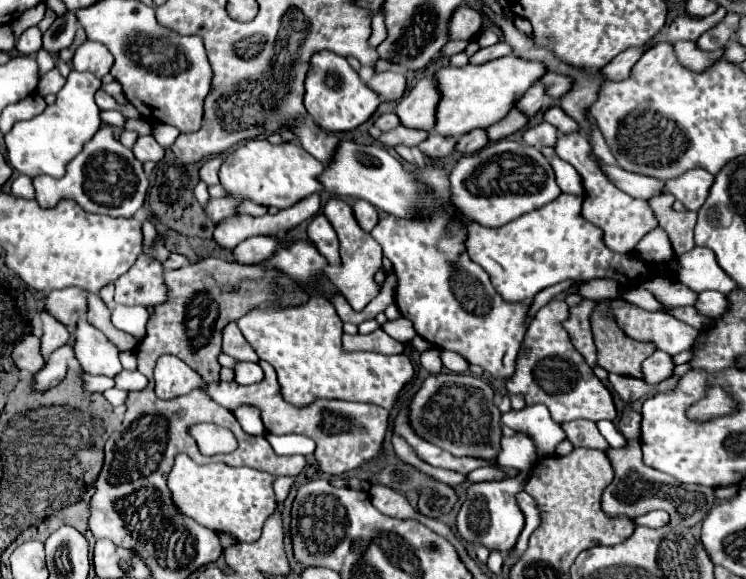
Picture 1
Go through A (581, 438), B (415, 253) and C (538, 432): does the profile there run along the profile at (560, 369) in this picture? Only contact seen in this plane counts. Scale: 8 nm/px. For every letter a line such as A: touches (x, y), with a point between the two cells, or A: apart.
A: touches (580, 418)
B: touches (517, 354)
C: touches (547, 409)

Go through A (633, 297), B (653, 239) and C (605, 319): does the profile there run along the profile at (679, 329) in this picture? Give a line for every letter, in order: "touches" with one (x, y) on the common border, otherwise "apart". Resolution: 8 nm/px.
A: touches (639, 306)
B: apart
C: touches (625, 332)

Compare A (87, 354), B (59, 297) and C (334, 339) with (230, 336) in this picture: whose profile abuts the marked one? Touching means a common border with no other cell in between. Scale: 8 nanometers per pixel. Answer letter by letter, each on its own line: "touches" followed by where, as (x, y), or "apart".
A: apart
B: apart
C: touches (247, 340)

